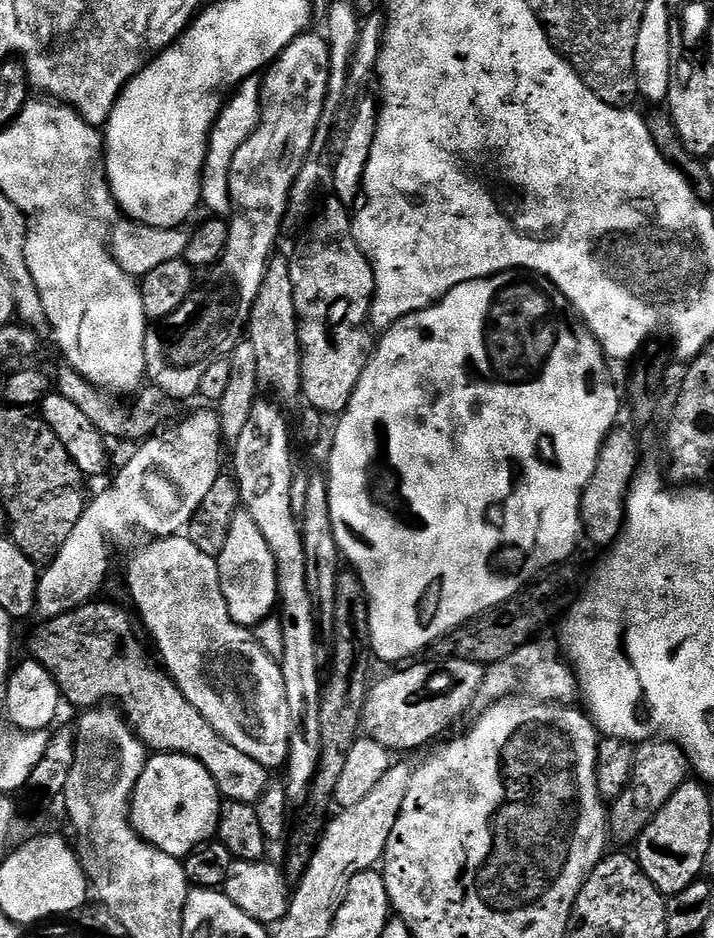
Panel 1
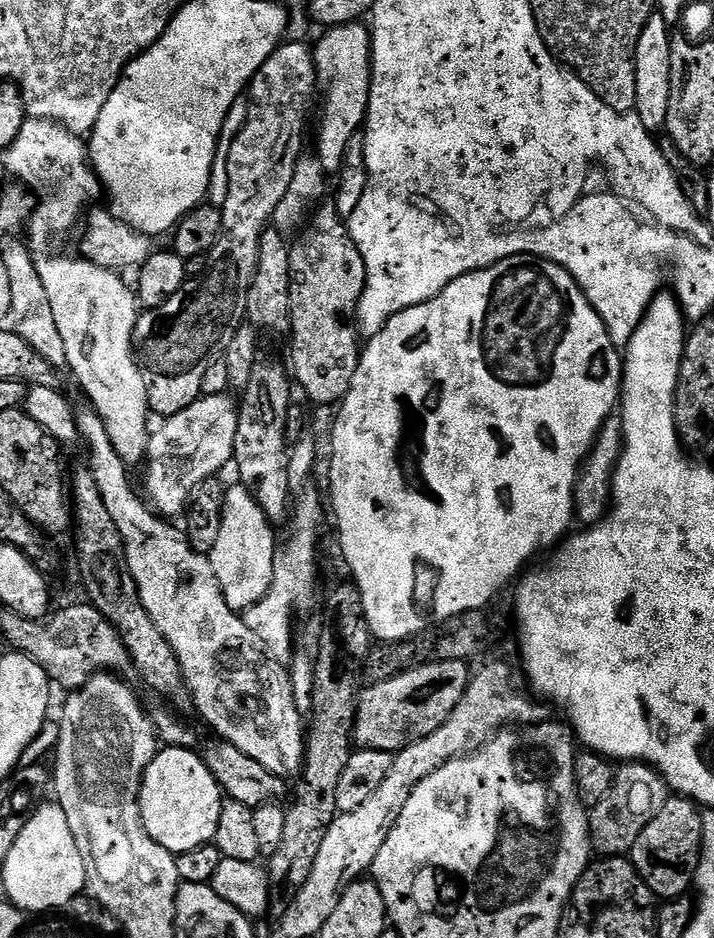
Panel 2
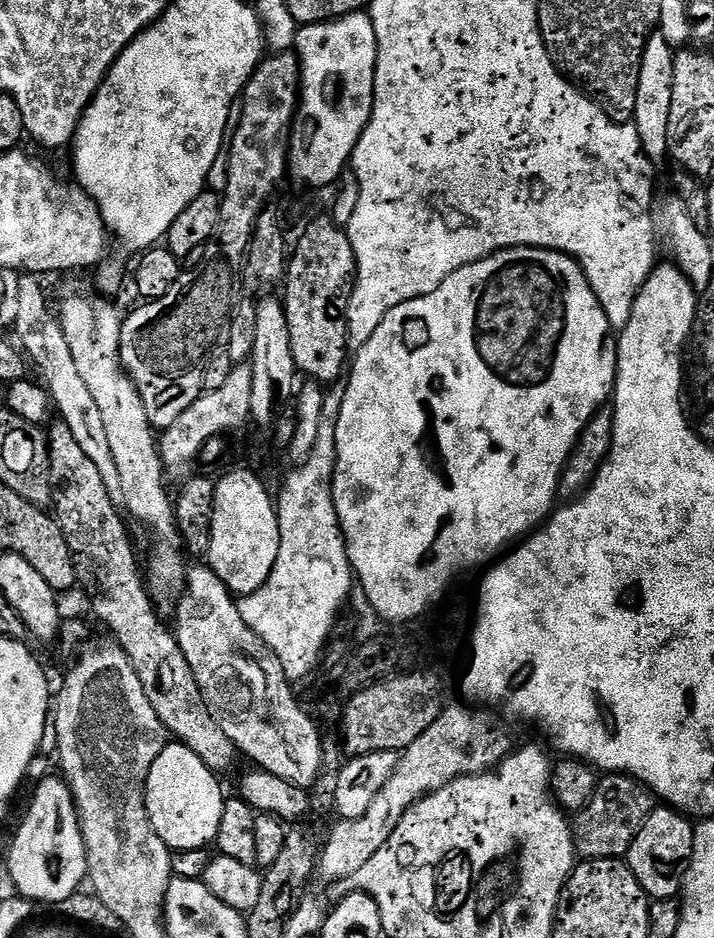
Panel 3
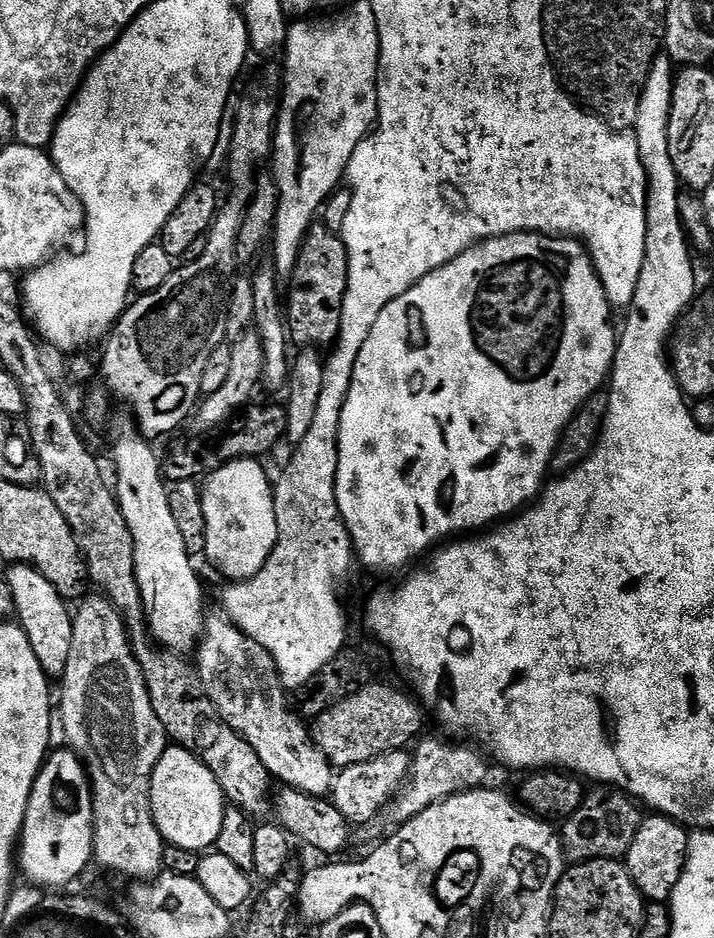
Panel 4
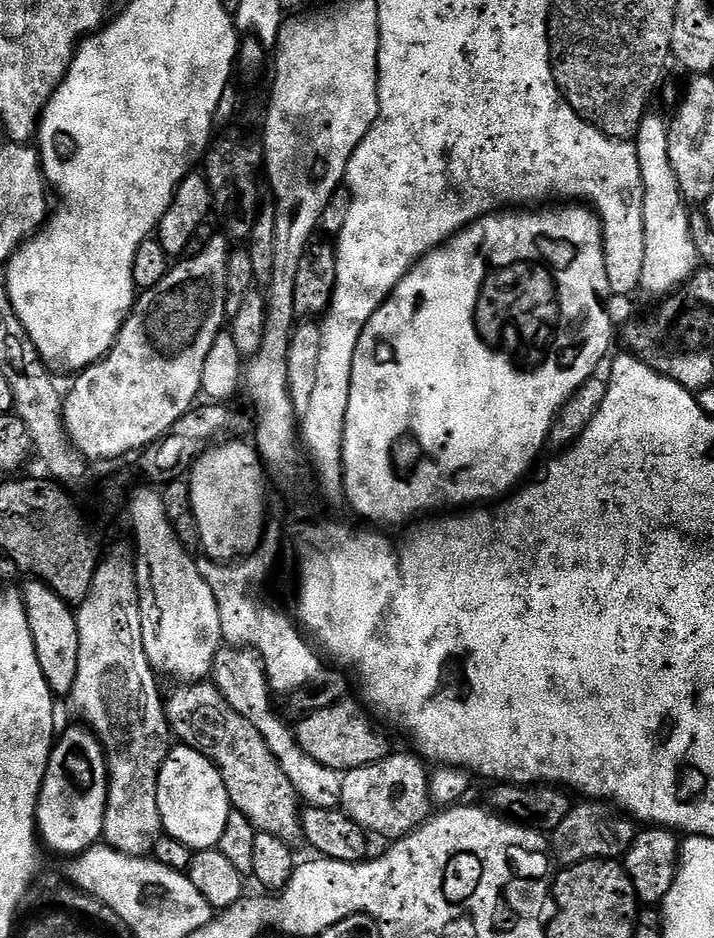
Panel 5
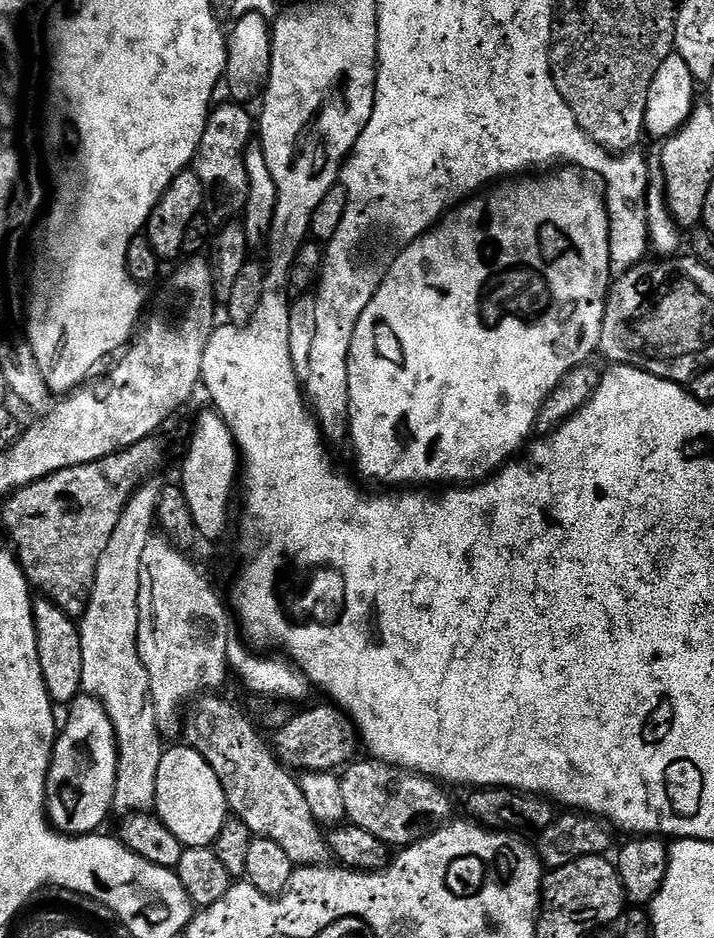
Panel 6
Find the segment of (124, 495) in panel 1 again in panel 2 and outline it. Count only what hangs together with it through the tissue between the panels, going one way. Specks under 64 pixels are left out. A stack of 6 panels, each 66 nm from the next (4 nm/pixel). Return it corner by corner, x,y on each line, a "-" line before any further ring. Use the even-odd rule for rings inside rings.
220,392
208,395
201,395
200,399
186,406
186,410
167,417
161,423
164,425
148,437
148,469
144,472
142,492
147,503
161,517
183,517
202,482
213,479
227,464
229,467
233,463
240,404
237,397
235,400

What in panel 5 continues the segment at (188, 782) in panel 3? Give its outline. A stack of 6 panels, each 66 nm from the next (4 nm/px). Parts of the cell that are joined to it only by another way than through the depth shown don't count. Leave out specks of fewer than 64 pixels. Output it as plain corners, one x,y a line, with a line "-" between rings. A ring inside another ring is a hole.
176,746
169,751
158,774
158,814
161,829
185,844
193,853
216,848
226,826
226,818
234,811
222,774
203,754
193,748

